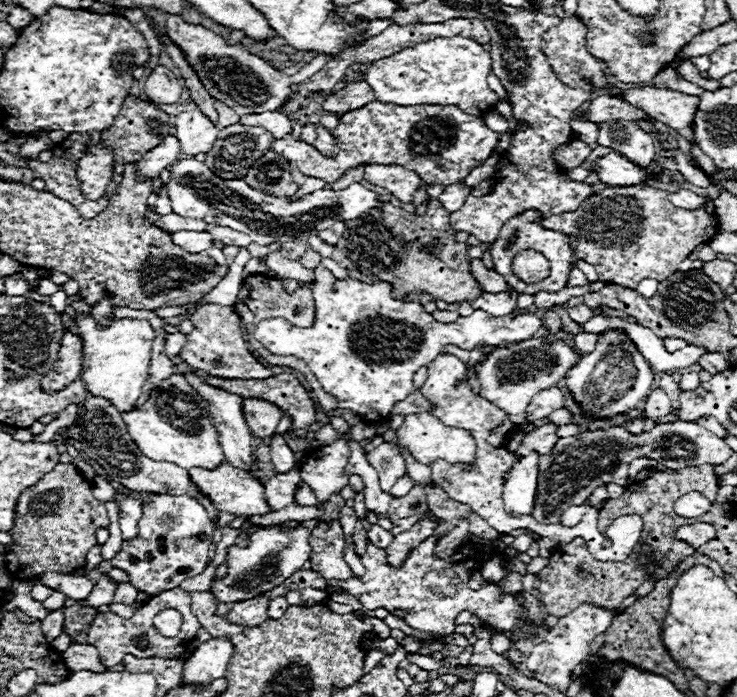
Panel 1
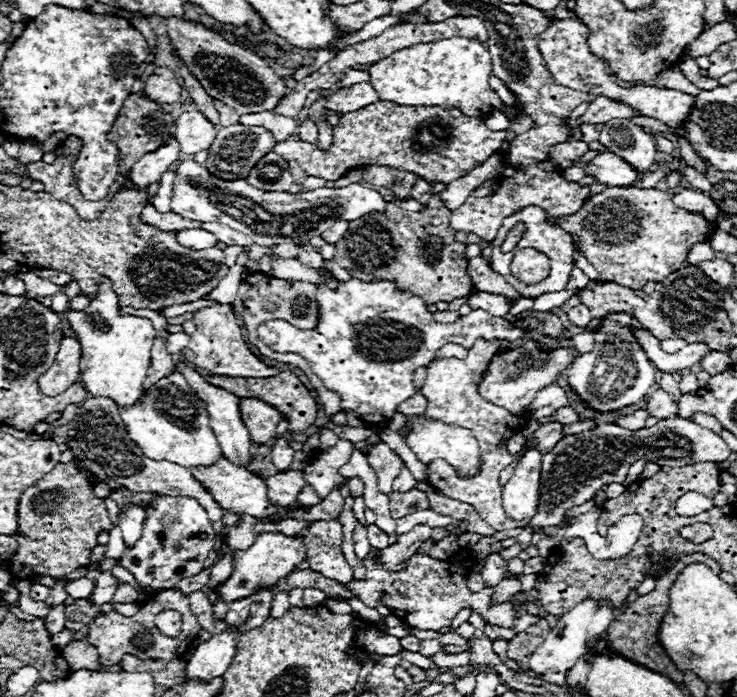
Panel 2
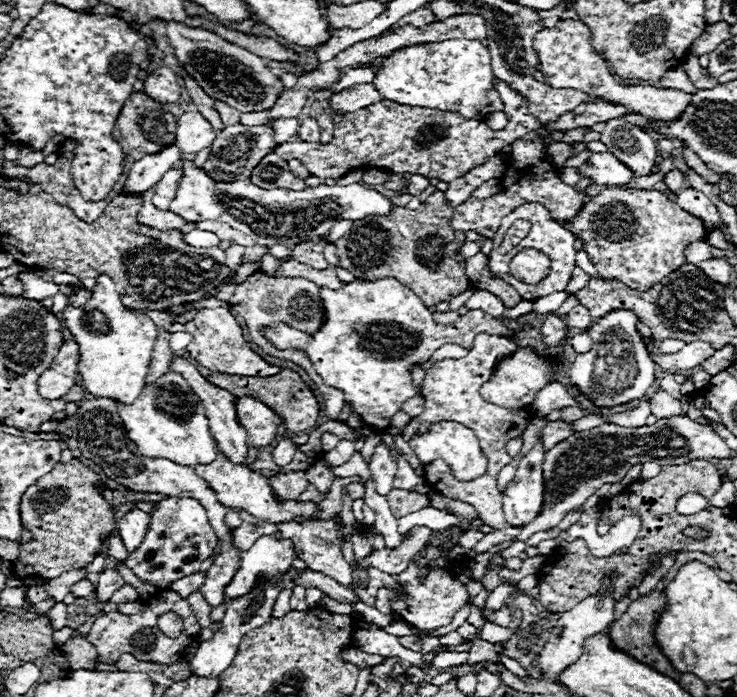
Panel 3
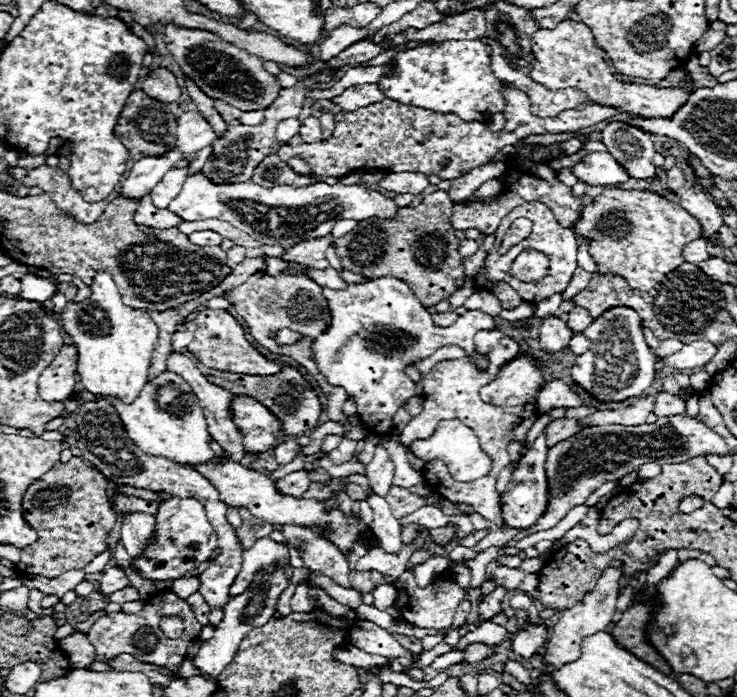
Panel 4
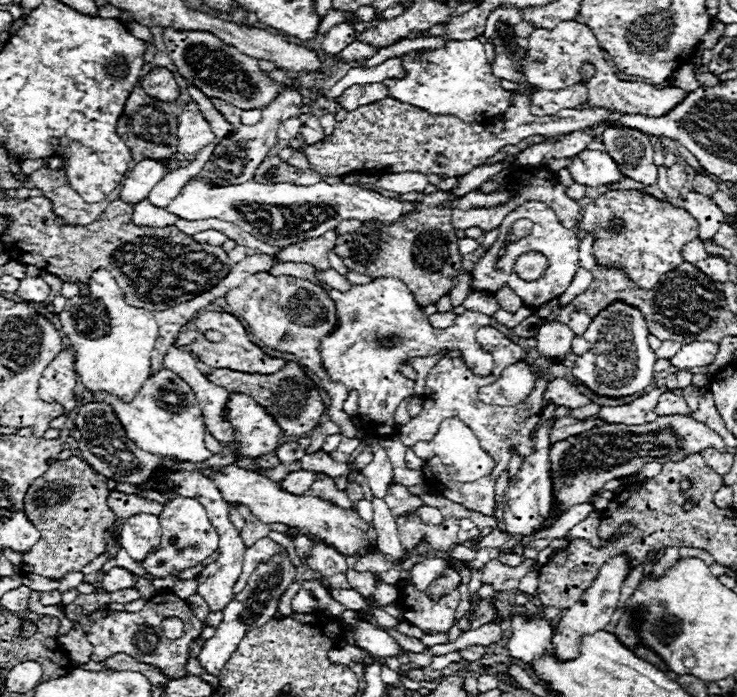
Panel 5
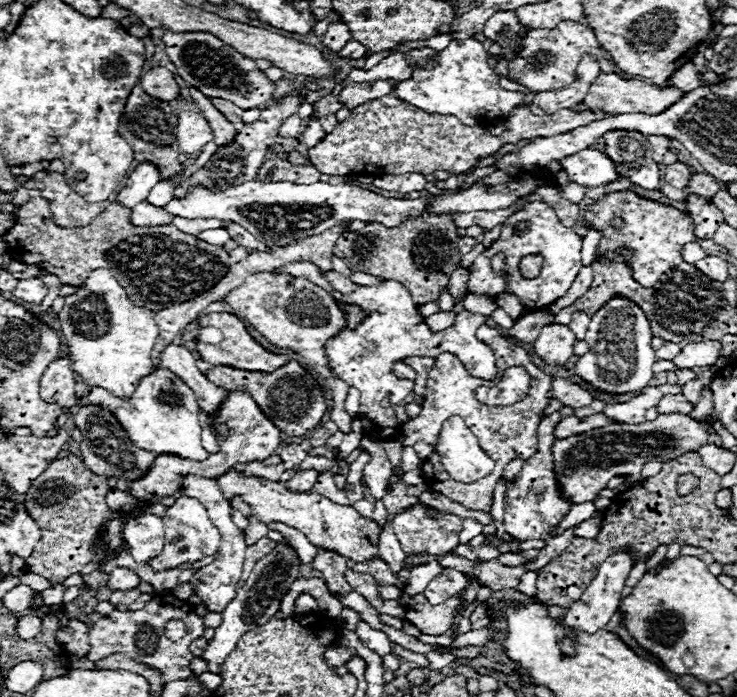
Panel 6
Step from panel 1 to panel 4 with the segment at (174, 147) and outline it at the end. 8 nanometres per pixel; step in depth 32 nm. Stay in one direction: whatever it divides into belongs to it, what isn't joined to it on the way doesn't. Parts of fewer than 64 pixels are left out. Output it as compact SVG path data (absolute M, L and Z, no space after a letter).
M174 148L162 156L144 156L128 172L128 176L122 184L122 196L130 196L134 200L140 200L144 194L148 194L162 180L162 176L178 160L182 159L183 154L178 148Z

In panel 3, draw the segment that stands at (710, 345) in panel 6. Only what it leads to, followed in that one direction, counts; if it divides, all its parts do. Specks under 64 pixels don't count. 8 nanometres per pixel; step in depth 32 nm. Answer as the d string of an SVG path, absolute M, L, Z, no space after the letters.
M644 338L644 342L646 342L646 348L648 348L652 360L654 360L664 372L668 372L668 370L672 370L672 372L690 370L690 368L702 364L708 356L714 354L714 348L710 348L710 344L706 344L706 342L686 344L684 350L680 350L680 352L676 352L676 354L662 354L662 352L658 350L658 346L654 346L654 344L648 342L646 338Z

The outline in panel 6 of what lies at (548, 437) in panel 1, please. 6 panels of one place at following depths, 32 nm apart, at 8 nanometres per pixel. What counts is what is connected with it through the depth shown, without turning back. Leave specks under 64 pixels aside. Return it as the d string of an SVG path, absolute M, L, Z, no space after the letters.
M594 414L594 416L588 416L588 418L576 418L576 416L564 416L556 428L554 428L554 438L566 438L566 436L576 436L580 432L586 432L586 430L592 430L592 428L598 428L598 426L604 426L604 424L610 424L612 420L608 420L606 416L602 414Z

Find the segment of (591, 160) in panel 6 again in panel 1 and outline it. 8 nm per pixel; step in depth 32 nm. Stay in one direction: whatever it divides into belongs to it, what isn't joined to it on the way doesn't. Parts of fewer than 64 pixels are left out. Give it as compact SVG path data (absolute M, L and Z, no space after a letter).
M612 152L612 154L608 154L596 162L594 172L608 186L636 186L636 184L644 184L650 174L662 172L662 168L656 168L650 172L648 168L636 166L626 156Z

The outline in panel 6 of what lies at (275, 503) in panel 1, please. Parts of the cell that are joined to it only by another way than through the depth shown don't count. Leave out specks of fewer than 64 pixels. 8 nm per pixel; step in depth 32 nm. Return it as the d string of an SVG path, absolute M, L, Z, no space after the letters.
M300 470L290 480L286 480L284 486L292 492L308 492L314 486L314 482L318 480L318 474L320 472L316 472L316 470Z

